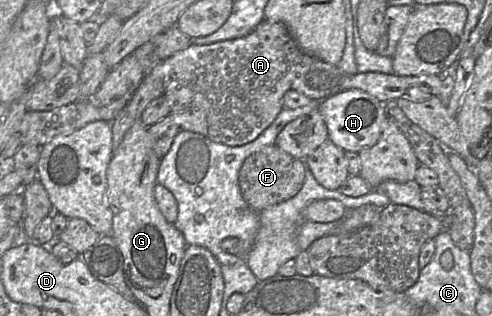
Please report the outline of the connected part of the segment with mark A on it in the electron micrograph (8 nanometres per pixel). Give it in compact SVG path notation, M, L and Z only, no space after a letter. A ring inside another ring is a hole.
M263 19L254 30L243 37L210 44L189 44L186 48L155 64L150 74L163 80L163 95L169 102L170 115L181 130L200 133L214 142L228 146L241 146L255 140L283 109L283 97L291 89L311 100L324 100L348 89L359 89L386 103L401 97L409 97L408 99L437 97L442 84L442 75L344 73L337 65L304 52L284 23L267 19Z

